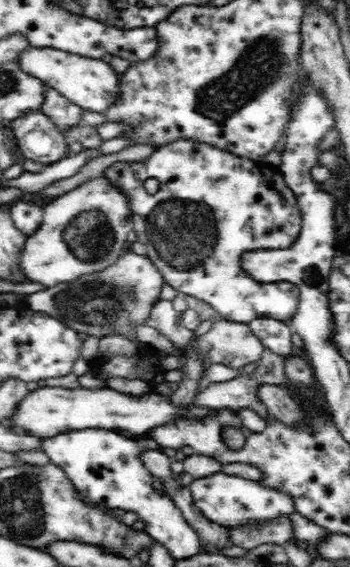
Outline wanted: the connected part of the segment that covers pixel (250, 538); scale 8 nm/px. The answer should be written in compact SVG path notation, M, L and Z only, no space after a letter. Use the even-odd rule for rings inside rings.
M285 515L236 524L236 527L226 527L225 533L229 543L247 550L266 543L283 544L294 540L290 520Z

